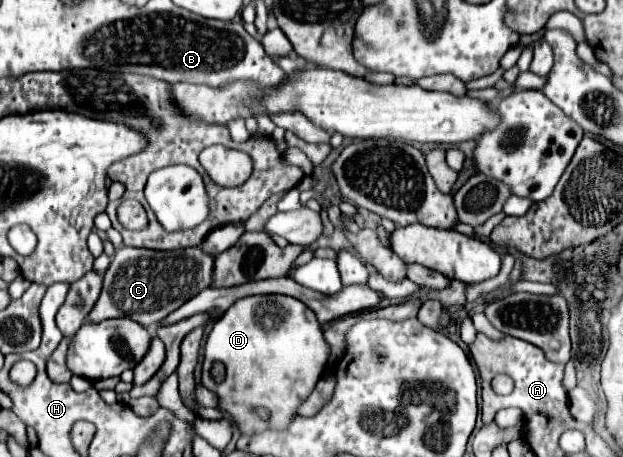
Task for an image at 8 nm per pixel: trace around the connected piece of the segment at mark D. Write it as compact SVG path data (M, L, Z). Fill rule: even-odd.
M264 294L264 296L246 296L234 302L212 326L206 346L204 346L204 364L202 364L202 386L218 396L218 410L226 412L234 426L242 434L260 434L264 430L284 430L294 420L298 406L310 396L312 388L318 384L326 362L330 358L330 346L324 340L322 326L316 314L292 296ZM220 360L226 364L226 380L214 382L210 378L212 364ZM264 406L270 410L268 420L260 420L252 408Z

